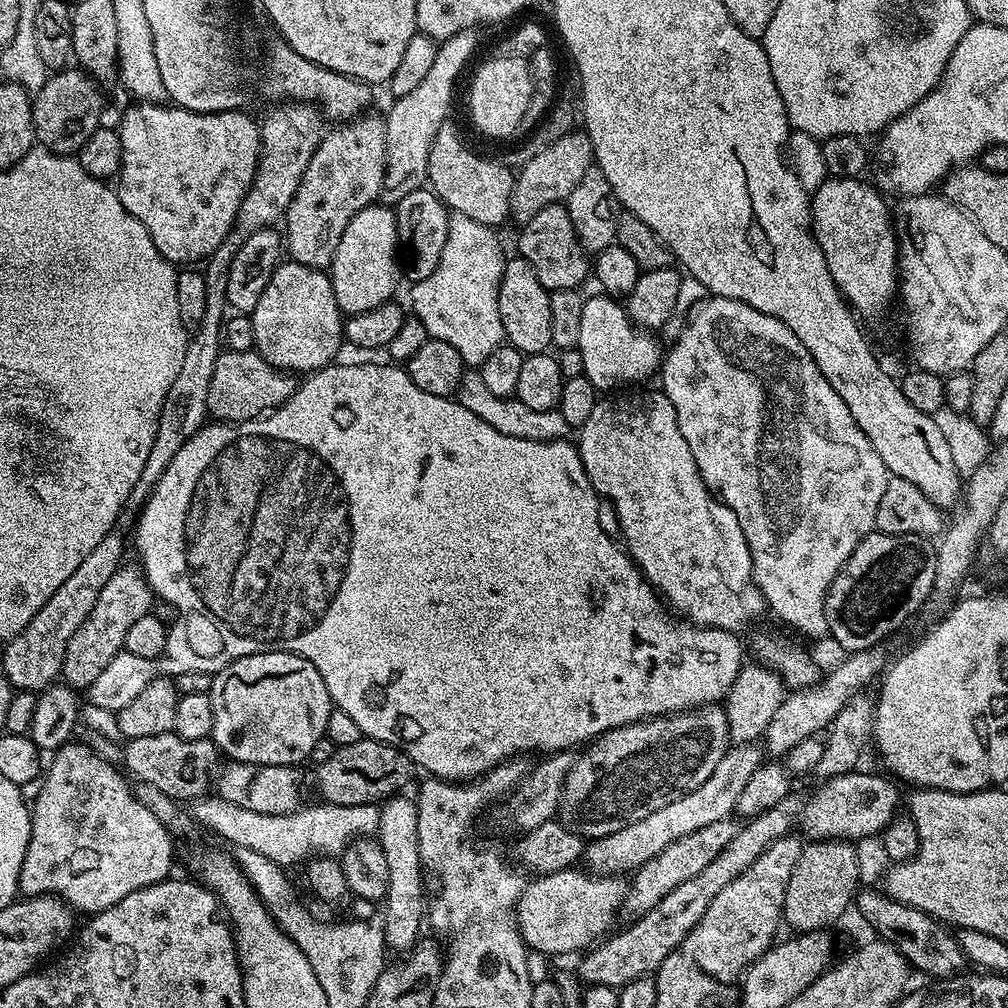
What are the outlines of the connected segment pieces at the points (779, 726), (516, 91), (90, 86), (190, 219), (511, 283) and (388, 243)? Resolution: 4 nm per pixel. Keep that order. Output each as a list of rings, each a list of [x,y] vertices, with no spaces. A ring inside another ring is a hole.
[[[877,646],[845,655],[843,657],[845,660],[829,676],[827,673],[821,682],[813,684],[811,688],[789,691],[785,695],[782,706],[778,706],[778,711],[774,713],[770,726],[763,734],[763,739],[768,740],[767,755],[769,752],[772,755],[769,757],[772,758],[787,757],[788,752],[794,750],[794,746],[798,746],[798,742],[802,742],[802,738],[816,736],[820,734],[820,731],[823,733],[838,712],[846,706],[848,700],[852,696],[863,693],[867,689],[867,684],[872,679],[875,681],[881,675],[886,666],[882,649],[883,647]]]
[[[493,55],[473,74],[472,85],[468,88],[468,112],[472,115],[472,124],[482,135],[504,140],[521,131],[520,123],[526,114],[526,106],[530,106],[531,97],[532,70],[529,61],[522,58],[498,58]]]
[[[69,66],[63,70],[56,70],[49,75],[48,80],[32,96],[32,117],[36,131],[36,144],[47,148],[49,152],[56,152],[60,156],[72,156],[79,153],[80,147],[94,134],[94,130],[101,127],[100,115],[104,112],[104,96],[100,93],[101,85],[93,80],[87,72],[76,66]]]
[[[132,102],[118,123],[122,166],[116,193],[122,206],[146,226],[158,254],[173,266],[196,266],[199,260],[207,261],[236,223],[238,208],[250,190],[260,162],[260,125],[246,113],[191,112],[168,102]]]
[[[519,258],[509,259],[504,265],[498,290],[498,314],[502,318],[505,341],[511,347],[530,356],[547,353],[553,347],[550,338],[550,293],[538,282],[534,266]]]
[[[380,202],[367,204],[350,218],[350,226],[342,230],[342,239],[330,265],[334,298],[341,313],[365,312],[389,303],[395,297],[392,295],[396,292],[396,268],[398,272],[396,213]]]

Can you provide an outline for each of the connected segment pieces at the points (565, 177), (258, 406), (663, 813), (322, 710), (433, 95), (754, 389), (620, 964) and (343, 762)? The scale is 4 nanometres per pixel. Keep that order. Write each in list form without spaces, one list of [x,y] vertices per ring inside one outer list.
[[[577,130],[566,134],[566,138],[558,138],[554,146],[542,150],[542,154],[530,158],[515,173],[514,183],[512,185],[512,211],[511,219],[517,220],[517,225],[524,225],[542,210],[551,204],[559,204],[567,201],[568,195],[582,182],[582,174],[586,170],[594,167],[594,157],[592,154],[592,143],[588,133],[583,130]]]
[[[253,350],[251,352],[229,352],[221,351],[218,362],[214,362],[214,378],[210,378],[208,387],[208,415],[213,421],[223,422],[225,424],[245,424],[251,420],[258,420],[265,413],[276,411],[289,398],[296,393],[298,380],[291,372],[282,372],[266,358],[262,358],[260,353]]]
[[[759,743],[735,744],[725,752],[722,762],[714,766],[714,774],[698,786],[698,790],[690,790],[690,794],[682,794],[674,802],[662,806],[662,810],[654,810],[654,814],[646,814],[638,822],[626,826],[609,836],[593,839],[585,847],[583,863],[596,874],[635,873],[650,858],[662,854],[670,842],[678,842],[678,838],[686,838],[686,834],[694,834],[694,830],[702,830],[702,826],[710,826],[710,822],[729,819],[735,813],[738,798],[748,789],[750,774],[762,763],[762,748]]]
[[[259,652],[233,660],[212,676],[210,695],[214,706],[210,739],[229,761],[237,764],[303,765],[310,750],[314,750],[314,742],[326,735],[326,722],[334,707],[322,674],[318,674],[309,660],[289,652]]]
[[[475,31],[459,32],[456,36],[443,41],[437,47],[434,54],[434,63],[426,78],[422,78],[421,84],[416,89],[410,90],[410,94],[395,97],[391,102],[392,109],[384,116],[384,129],[386,130],[386,174],[384,175],[383,199],[389,205],[395,206],[399,200],[406,198],[410,190],[418,190],[428,184],[428,167],[430,166],[430,146],[434,146],[434,138],[438,130],[449,119],[448,111],[452,108],[452,95],[456,92],[456,79],[460,71],[468,64],[468,59],[476,52]]]
[[[709,295],[692,309],[690,315],[687,317],[686,323],[688,323],[688,325],[681,330],[680,337],[672,344],[672,349],[670,349],[669,352],[667,349],[666,355],[662,360],[662,367],[658,372],[658,377],[660,376],[661,382],[664,383],[661,384],[662,391],[670,398],[670,402],[674,406],[674,414],[678,414],[678,430],[682,430],[682,438],[686,438],[687,444],[690,445],[690,454],[694,454],[694,462],[698,462],[698,474],[702,474],[702,482],[706,482],[706,486],[712,491],[712,495],[715,496],[717,500],[721,500],[730,510],[734,510],[734,514],[742,526],[742,534],[750,546],[752,580],[755,582],[758,591],[764,595],[765,605],[767,605],[770,612],[773,612],[782,623],[789,624],[792,628],[797,628],[802,635],[809,636],[812,640],[825,639],[825,637],[828,636],[826,594],[830,590],[830,586],[834,582],[836,575],[844,568],[844,563],[848,561],[850,554],[854,554],[858,542],[862,542],[862,538],[866,538],[875,529],[878,502],[882,499],[882,494],[886,491],[886,482],[890,475],[888,468],[882,462],[882,458],[878,458],[878,450],[874,450],[874,446],[870,446],[870,438],[866,438],[866,434],[862,434],[858,422],[854,422],[854,414],[850,414],[850,409],[846,406],[846,402],[842,402],[842,398],[838,398],[838,390],[834,390],[834,386],[830,386],[830,382],[826,382],[826,378],[822,378],[822,370],[818,370],[818,366],[814,362],[814,358],[810,358],[806,346],[802,346],[802,342],[798,342],[798,338],[794,338],[794,334],[790,329],[782,322],[778,322],[778,318],[774,318],[770,314],[762,314],[762,310],[754,310],[754,306],[750,306],[741,300],[731,300],[730,298]]]
[[[862,770],[846,772],[825,779],[820,784],[821,788],[814,789],[805,800],[797,794],[789,794],[782,798],[782,802],[778,802],[778,806],[770,806],[770,810],[751,817],[737,829],[734,838],[726,844],[722,854],[710,862],[710,866],[694,874],[694,878],[686,878],[682,886],[674,886],[674,890],[670,890],[670,894],[666,894],[666,898],[662,898],[654,910],[635,917],[625,932],[609,935],[589,947],[578,960],[580,980],[585,985],[597,984],[618,990],[626,986],[626,982],[634,982],[634,978],[653,975],[665,958],[684,941],[686,934],[698,926],[702,914],[706,914],[710,902],[718,898],[720,891],[726,890],[726,886],[741,876],[768,847],[778,842],[778,838],[789,835],[795,829],[792,828],[795,824],[809,841],[861,842],[867,836],[879,837],[897,819],[899,812],[896,811],[902,808],[902,792],[900,796],[899,790],[895,788],[897,785],[891,779],[888,780]]]
[[[362,738],[358,742],[350,742],[350,746],[337,748],[327,762],[315,765],[314,771],[316,771],[316,788],[320,791],[319,799],[323,803],[337,803],[342,806],[379,805],[389,797],[405,791],[404,787],[412,780],[414,765],[412,759],[399,746]]]

